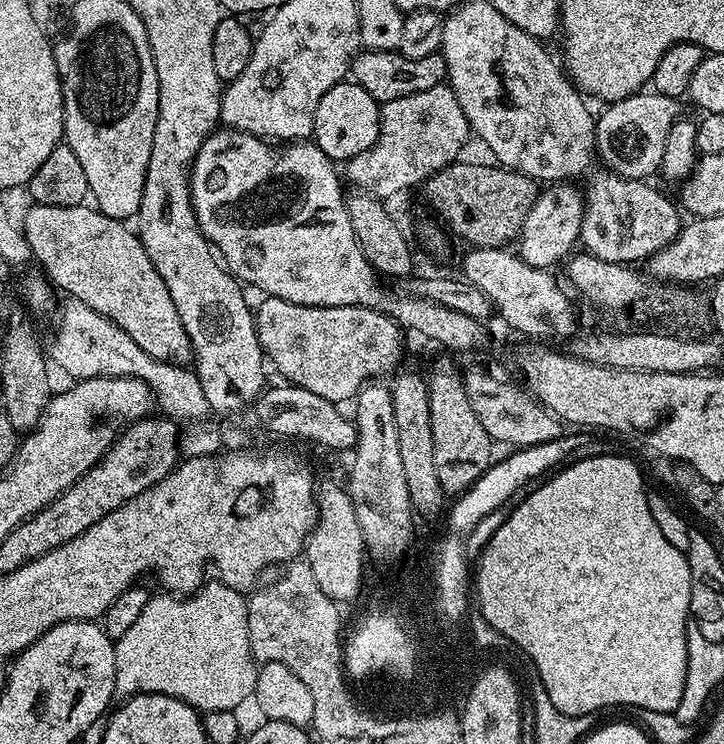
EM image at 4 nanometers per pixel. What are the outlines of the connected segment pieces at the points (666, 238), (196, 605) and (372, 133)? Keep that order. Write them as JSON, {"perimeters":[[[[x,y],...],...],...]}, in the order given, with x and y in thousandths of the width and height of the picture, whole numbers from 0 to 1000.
{"perimeters":[[[[837,228],[823,235],[812,247],[812,255],[807,258],[808,277],[804,304],[801,305],[801,323],[808,328],[811,337],[838,355],[859,355],[870,358],[876,349],[894,351],[914,331],[920,331],[938,315],[942,305],[942,294],[934,286],[932,280],[910,258],[895,250],[894,243],[865,241],[855,233]]],[[[302,782],[283,784],[275,796],[258,802],[244,804],[238,798],[211,800],[204,812],[191,825],[191,836],[169,852],[166,860],[159,862],[160,867],[160,935],[166,938],[181,938],[200,933],[225,933],[225,935],[238,935],[243,941],[254,941],[262,950],[269,952],[272,957],[318,957],[330,953],[330,946],[336,941],[347,942],[354,927],[354,905],[356,902],[356,888],[348,880],[348,858],[345,855],[345,841],[343,840],[343,806],[338,797],[325,796],[320,790],[314,790]]],[[[490,110],[467,112],[445,126],[439,148],[434,148],[430,187],[460,218],[479,218],[514,198],[514,192],[525,184],[525,145],[521,134],[506,126],[500,116]]]]}

